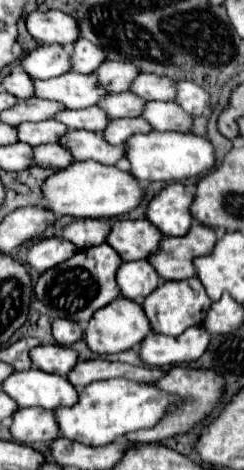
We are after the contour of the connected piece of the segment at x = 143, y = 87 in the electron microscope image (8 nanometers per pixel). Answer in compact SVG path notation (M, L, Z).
M139 74L131 86L131 92L141 96L143 100L175 100L177 82L167 80L165 76Z

